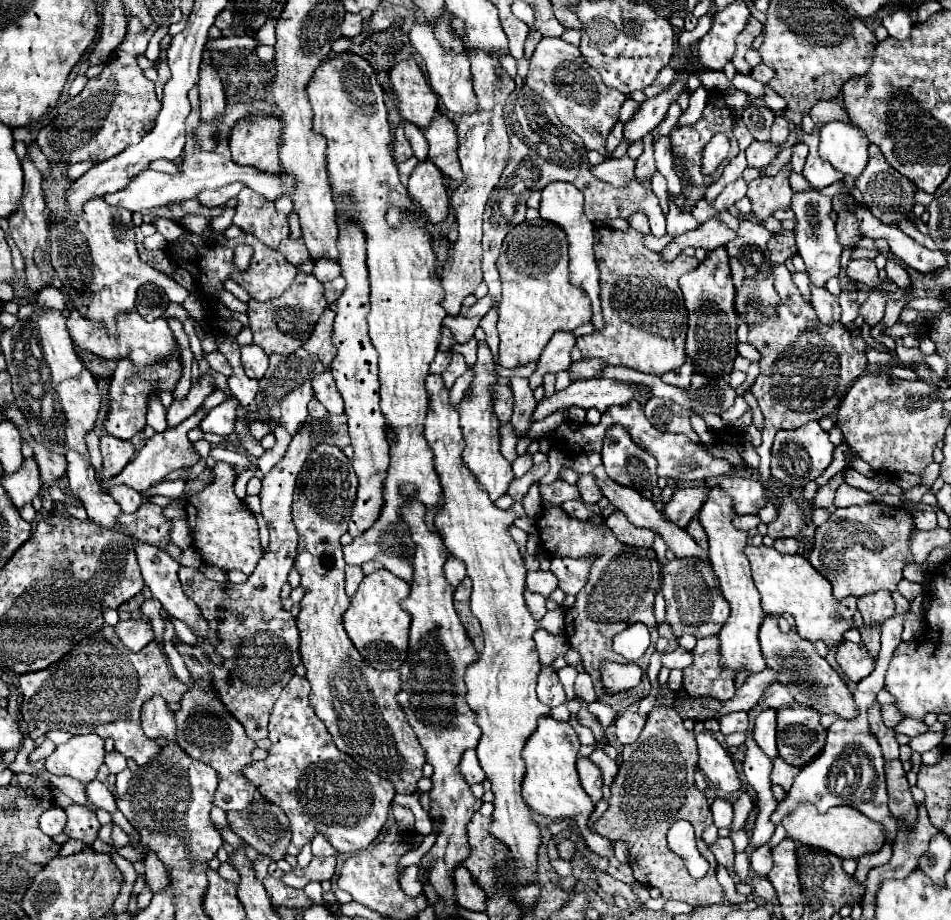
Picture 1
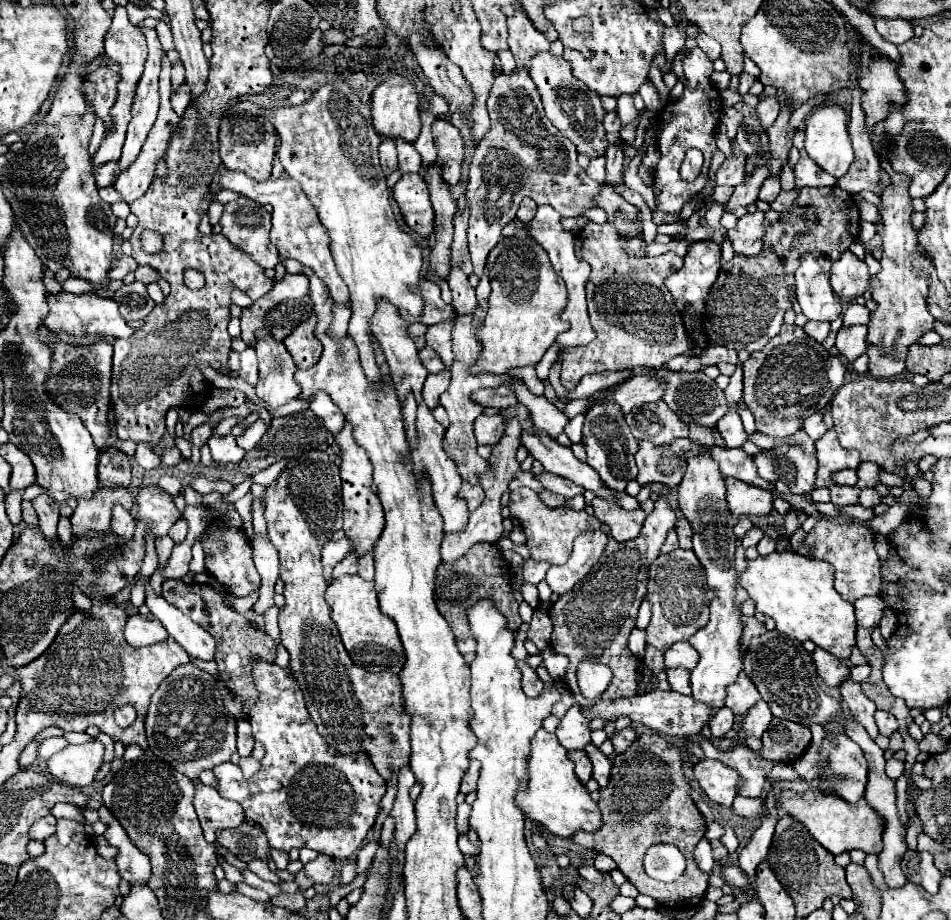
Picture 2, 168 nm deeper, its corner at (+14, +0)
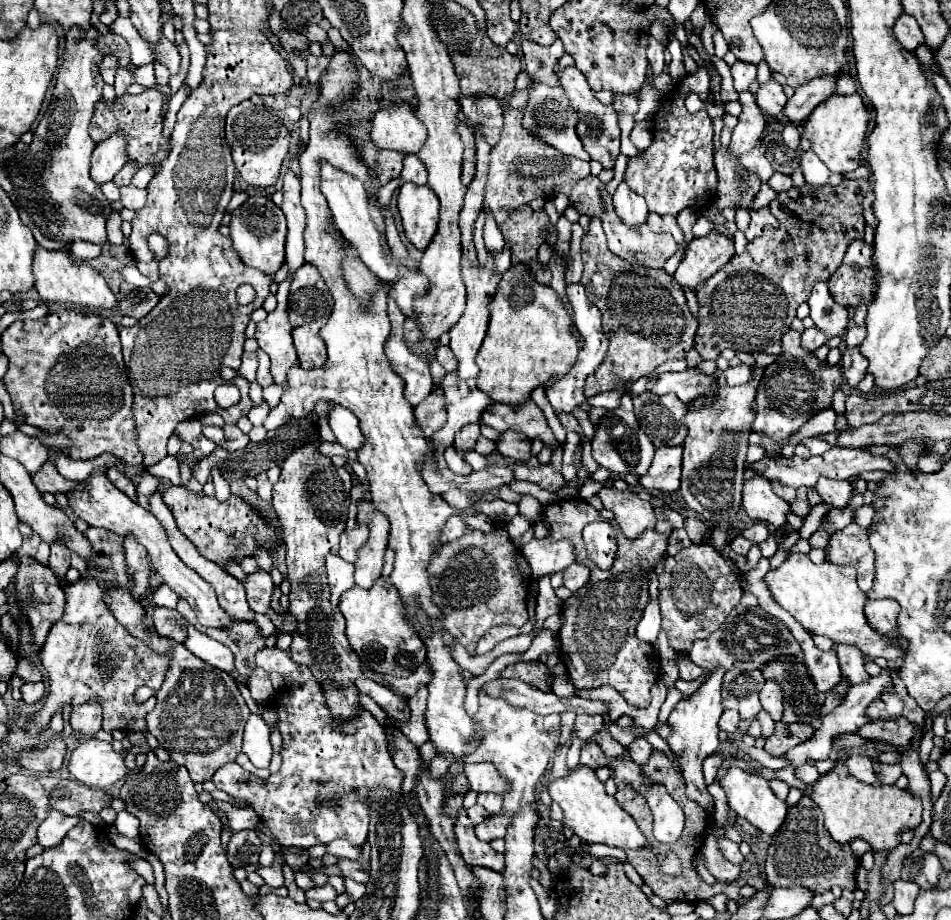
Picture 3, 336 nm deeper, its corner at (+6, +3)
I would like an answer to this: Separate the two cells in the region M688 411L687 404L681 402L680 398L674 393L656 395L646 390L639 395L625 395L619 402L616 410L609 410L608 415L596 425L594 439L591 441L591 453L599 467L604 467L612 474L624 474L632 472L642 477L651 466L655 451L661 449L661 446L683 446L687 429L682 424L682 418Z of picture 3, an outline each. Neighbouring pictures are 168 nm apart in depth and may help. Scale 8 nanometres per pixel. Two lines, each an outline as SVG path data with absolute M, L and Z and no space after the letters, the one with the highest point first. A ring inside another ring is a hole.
M646 390L643 394L632 395L633 411L638 419L640 428L652 441L656 449L661 449L661 446L683 446L687 429L682 424L682 418L688 411L687 404L681 402L680 398L674 393L656 395L651 391Z
M625 395L619 402L616 410L609 410L608 415L596 425L594 439L591 441L591 453L599 467L604 467L612 474L624 474L632 472L642 477L651 466L655 451L648 435L640 428L638 419L633 411L632 395Z

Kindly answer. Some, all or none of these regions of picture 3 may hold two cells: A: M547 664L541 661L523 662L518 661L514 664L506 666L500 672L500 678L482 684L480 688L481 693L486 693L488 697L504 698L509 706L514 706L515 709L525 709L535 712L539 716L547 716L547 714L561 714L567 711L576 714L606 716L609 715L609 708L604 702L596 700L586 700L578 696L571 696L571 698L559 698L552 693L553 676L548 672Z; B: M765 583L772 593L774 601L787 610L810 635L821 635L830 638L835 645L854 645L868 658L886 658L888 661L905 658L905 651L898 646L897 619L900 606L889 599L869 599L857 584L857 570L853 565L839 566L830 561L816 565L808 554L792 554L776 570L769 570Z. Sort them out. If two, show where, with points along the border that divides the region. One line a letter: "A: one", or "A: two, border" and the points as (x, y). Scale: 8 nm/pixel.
A: two, border (500, 677), (521, 679), (538, 689), (551, 691)
B: two, border (869, 599), (864, 604), (864, 614), (867, 621), (881, 633), (896, 637)

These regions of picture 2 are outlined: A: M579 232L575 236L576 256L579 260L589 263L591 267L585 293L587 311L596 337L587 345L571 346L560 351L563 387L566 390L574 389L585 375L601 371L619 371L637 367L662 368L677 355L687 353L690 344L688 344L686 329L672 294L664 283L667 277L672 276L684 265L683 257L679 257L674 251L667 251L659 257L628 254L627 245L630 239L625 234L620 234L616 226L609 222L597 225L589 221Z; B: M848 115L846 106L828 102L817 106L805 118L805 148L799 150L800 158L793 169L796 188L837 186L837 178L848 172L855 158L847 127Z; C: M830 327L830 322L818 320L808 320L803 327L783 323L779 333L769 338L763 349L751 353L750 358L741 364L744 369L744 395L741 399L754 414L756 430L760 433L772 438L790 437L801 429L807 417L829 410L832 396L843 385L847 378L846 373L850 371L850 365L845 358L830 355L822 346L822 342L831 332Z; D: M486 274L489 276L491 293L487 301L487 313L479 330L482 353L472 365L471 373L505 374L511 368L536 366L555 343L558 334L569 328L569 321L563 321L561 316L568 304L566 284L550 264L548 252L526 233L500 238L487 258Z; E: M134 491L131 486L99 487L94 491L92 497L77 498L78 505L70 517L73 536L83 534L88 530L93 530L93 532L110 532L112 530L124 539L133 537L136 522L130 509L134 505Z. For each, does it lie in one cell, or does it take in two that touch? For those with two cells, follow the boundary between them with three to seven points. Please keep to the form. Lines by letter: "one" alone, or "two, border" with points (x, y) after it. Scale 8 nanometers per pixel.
A: one
B: two, border (805, 148), (806, 153), (820, 167), (837, 177)
C: two, border (803, 327), (809, 335), (821, 343)
D: one
E: two, border (129, 511), (121, 504), (114, 503), (110, 509), (111, 529)

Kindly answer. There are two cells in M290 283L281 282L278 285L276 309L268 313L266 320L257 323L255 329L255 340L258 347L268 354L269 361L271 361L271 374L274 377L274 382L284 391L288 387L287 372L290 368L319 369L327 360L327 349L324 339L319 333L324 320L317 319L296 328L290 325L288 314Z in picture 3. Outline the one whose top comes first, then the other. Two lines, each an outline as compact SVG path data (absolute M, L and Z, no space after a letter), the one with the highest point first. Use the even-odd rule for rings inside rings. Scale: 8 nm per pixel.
M281 282L276 294L277 306L255 329L255 340L259 349L268 354L271 361L271 374L276 385L287 390L287 372L298 368L298 355L292 338L293 327L289 322L288 305L291 282Z
M315 320L292 329L292 338L301 369L319 369L327 360L327 349L320 336L324 320Z

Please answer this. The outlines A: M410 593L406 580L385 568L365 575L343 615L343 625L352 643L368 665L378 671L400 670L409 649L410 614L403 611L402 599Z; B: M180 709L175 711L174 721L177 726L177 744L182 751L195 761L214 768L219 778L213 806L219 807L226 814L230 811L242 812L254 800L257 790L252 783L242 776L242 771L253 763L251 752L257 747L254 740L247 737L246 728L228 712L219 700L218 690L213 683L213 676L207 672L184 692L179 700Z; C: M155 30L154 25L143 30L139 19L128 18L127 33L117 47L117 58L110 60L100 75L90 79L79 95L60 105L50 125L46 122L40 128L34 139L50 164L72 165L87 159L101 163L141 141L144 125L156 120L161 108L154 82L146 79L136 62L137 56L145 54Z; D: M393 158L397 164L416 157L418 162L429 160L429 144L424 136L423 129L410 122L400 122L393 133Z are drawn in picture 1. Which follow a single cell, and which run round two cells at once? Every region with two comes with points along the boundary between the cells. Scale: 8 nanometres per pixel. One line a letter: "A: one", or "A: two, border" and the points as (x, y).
A: one
B: one
C: one
D: two, border (404, 123), (404, 136), (409, 143), (413, 156)

